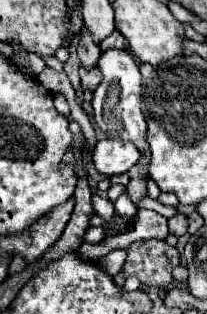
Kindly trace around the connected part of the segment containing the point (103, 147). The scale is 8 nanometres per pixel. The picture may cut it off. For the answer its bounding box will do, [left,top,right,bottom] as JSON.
[93,139,141,177]

